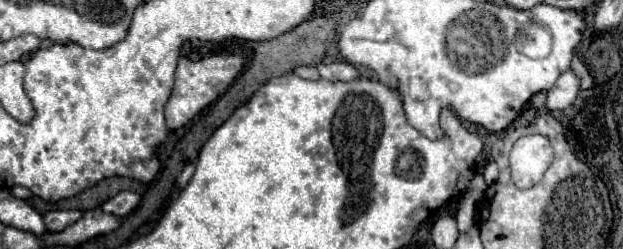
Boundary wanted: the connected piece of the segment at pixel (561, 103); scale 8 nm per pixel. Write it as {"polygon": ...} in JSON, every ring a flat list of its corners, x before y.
{"polygon":[[567,70,563,76,559,76,555,86,547,92,547,100,543,104,543,110,545,112,565,110,575,102,577,94,579,94,579,78,571,70]]}

